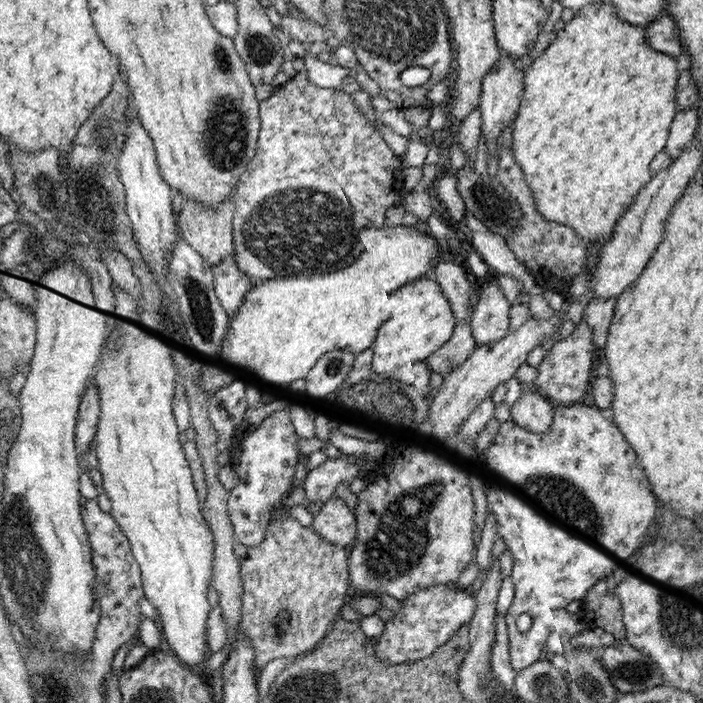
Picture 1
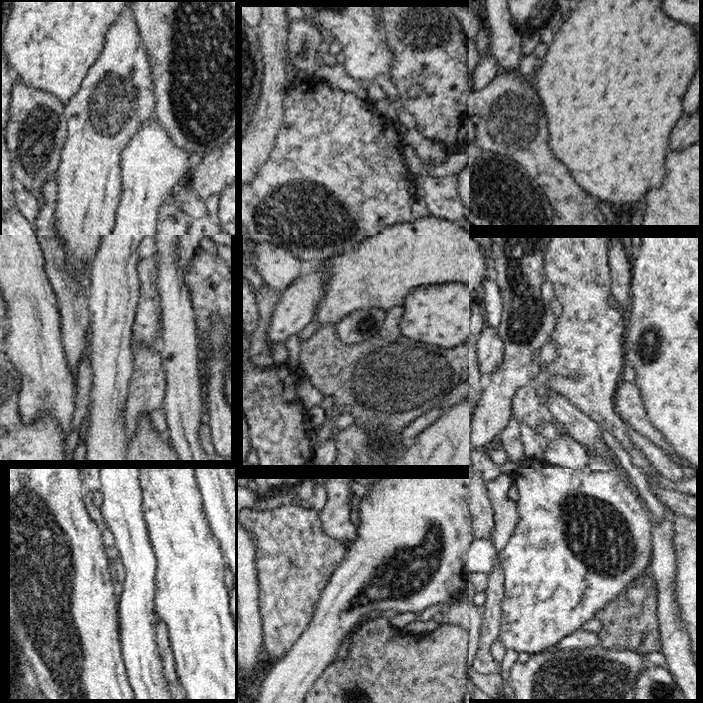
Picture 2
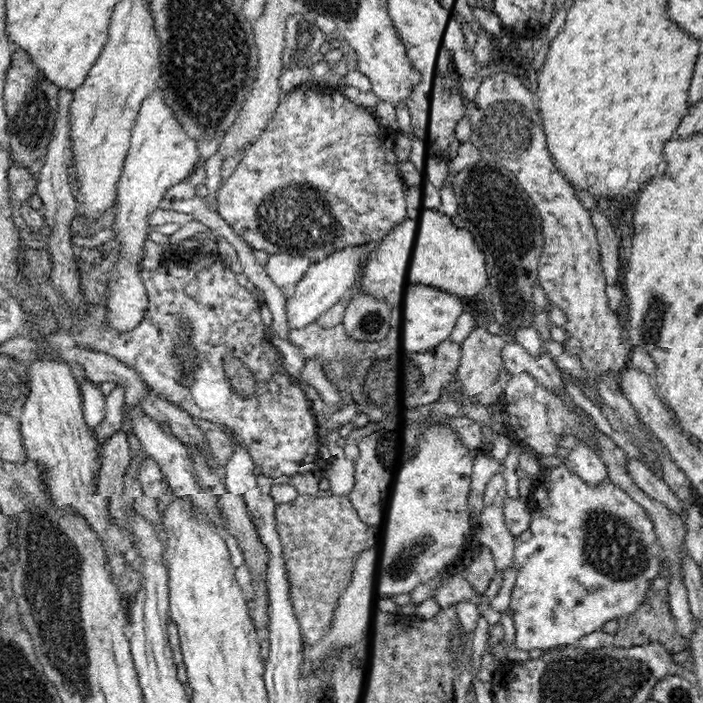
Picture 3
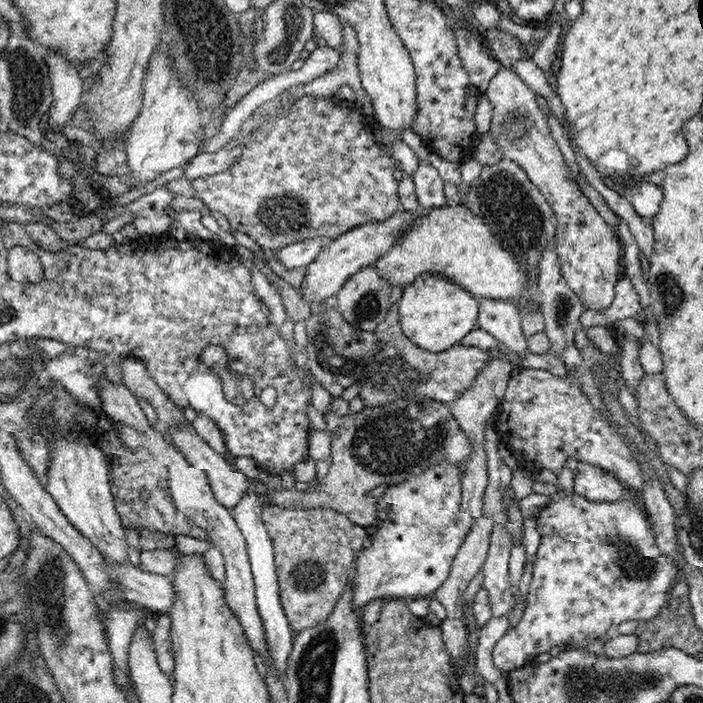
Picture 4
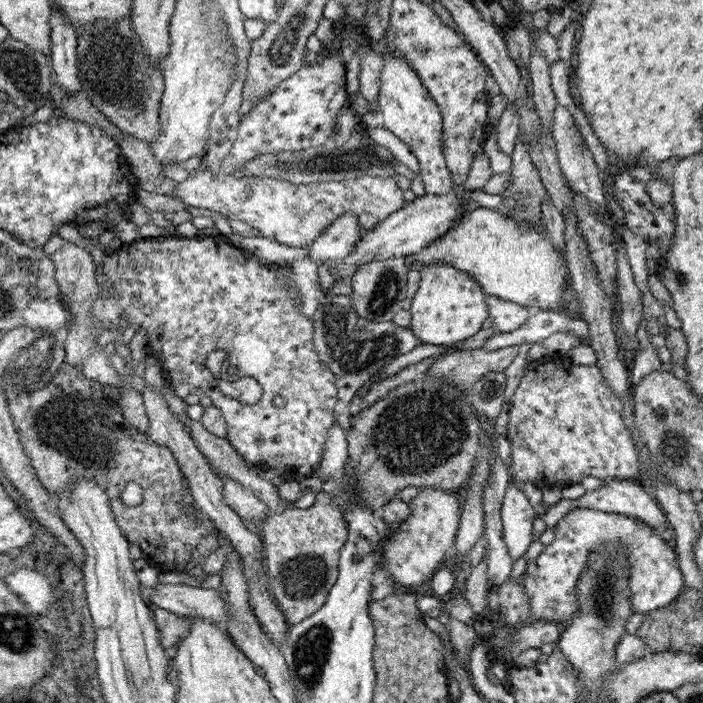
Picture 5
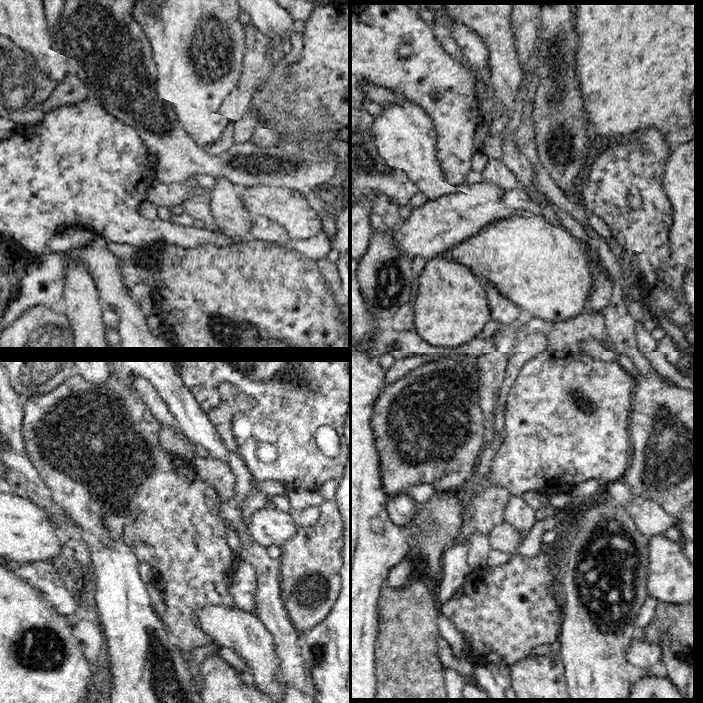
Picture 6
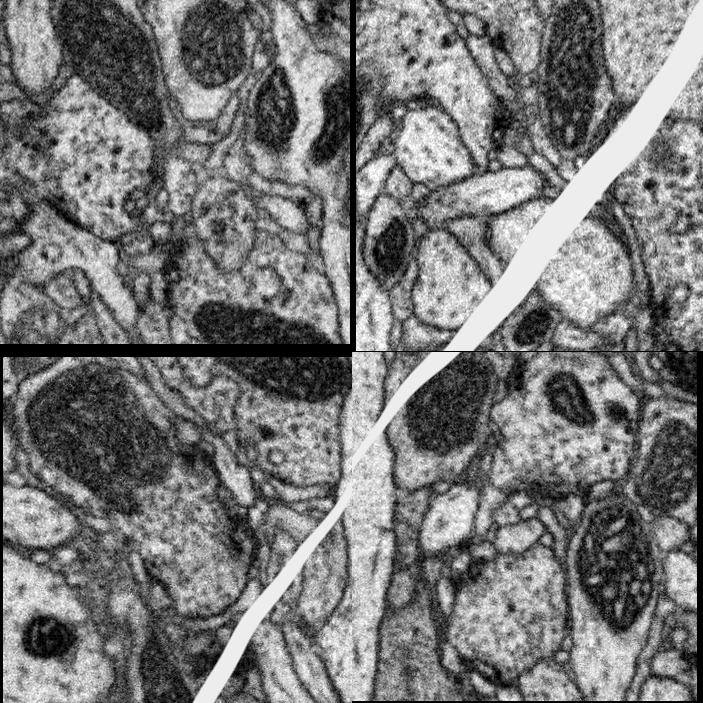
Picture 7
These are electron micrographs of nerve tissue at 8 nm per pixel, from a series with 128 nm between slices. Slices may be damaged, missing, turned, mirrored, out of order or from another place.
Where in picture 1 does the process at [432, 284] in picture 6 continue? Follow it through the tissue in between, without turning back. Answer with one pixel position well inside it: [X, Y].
[416, 321]

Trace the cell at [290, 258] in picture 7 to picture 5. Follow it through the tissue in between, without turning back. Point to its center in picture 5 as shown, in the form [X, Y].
[194, 297]

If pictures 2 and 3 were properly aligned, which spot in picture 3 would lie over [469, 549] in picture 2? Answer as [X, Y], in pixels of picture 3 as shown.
[472, 551]

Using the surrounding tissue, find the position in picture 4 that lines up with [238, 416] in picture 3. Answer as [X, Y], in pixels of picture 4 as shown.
[226, 412]

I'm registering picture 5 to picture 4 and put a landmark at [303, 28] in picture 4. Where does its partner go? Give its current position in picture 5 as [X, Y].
[310, 29]

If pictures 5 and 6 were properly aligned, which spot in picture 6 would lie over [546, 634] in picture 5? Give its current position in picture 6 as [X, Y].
[543, 631]

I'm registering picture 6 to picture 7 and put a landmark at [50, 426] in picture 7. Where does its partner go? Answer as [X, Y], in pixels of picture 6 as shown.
[62, 440]

